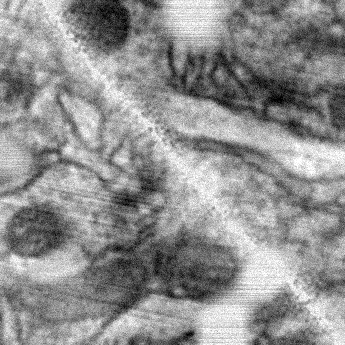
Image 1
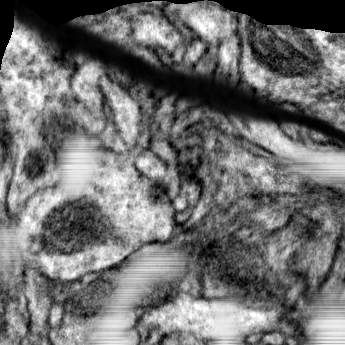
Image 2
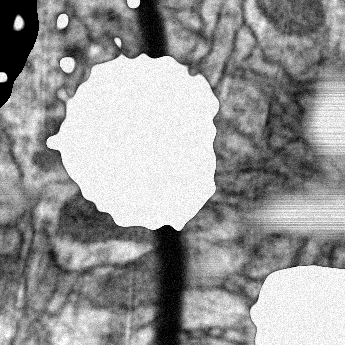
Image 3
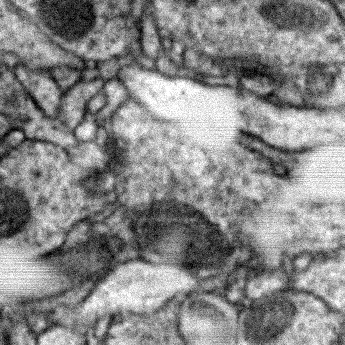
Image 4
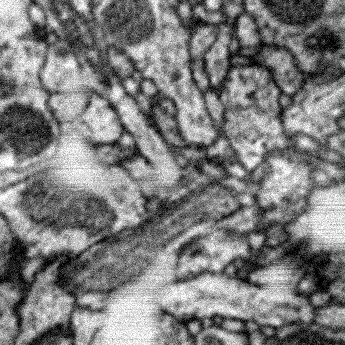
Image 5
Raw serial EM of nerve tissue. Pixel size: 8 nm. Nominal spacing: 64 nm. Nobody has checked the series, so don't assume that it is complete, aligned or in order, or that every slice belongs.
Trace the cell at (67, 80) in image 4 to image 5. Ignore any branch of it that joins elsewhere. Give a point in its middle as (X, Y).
(123, 66)

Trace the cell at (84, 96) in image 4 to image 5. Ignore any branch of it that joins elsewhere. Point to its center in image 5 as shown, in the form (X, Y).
(62, 212)

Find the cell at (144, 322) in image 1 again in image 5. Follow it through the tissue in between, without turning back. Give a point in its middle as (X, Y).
(209, 295)

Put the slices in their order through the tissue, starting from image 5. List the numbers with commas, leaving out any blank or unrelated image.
5, 3, 2, 1, 4

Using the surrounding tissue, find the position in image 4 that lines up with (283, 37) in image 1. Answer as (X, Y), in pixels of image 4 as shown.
(251, 12)

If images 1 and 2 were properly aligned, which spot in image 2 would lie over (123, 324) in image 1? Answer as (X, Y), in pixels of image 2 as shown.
(154, 319)

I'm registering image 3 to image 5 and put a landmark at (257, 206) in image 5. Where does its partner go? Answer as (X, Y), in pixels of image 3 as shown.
(240, 218)

